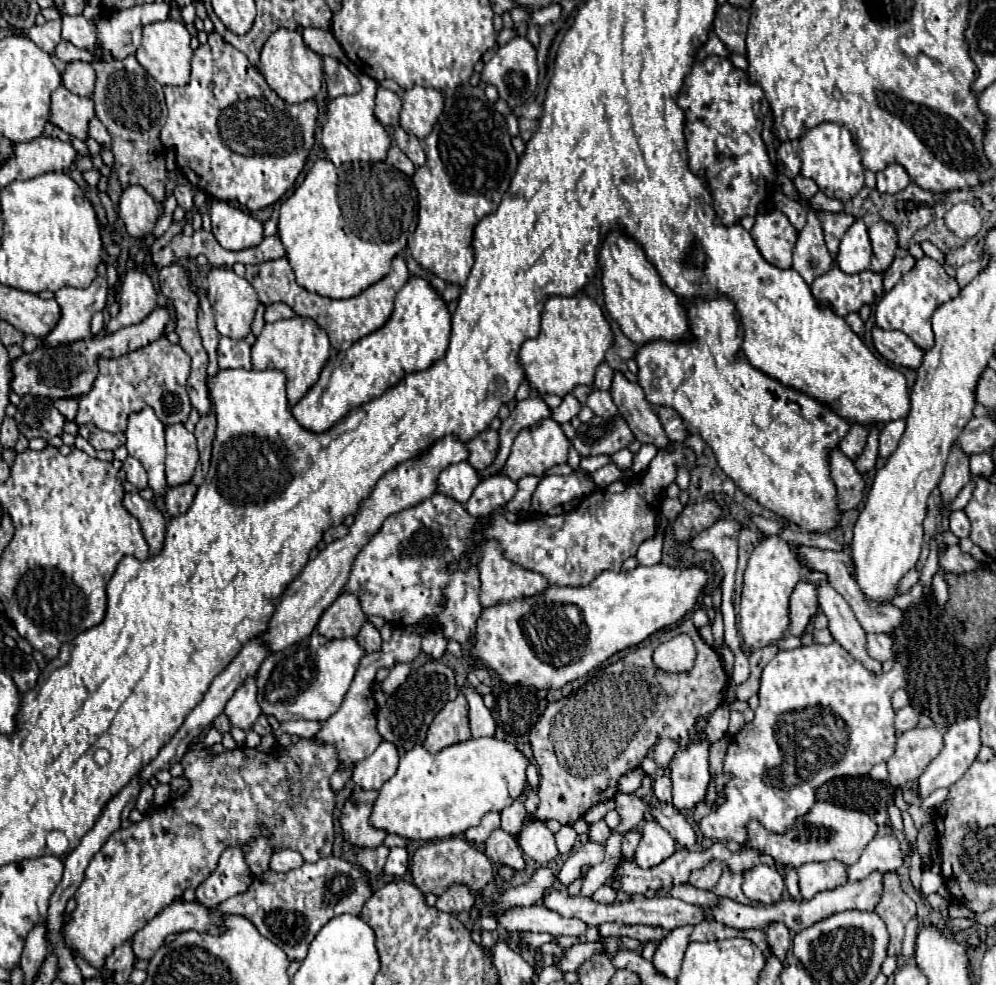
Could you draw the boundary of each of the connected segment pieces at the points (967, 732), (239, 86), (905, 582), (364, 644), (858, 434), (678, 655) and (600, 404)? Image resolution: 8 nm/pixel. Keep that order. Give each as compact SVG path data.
M968 717L960 723L954 723L948 727L948 733L944 733L944 747L938 753L936 759L932 759L932 763L928 765L928 769L918 777L918 787L916 787L916 797L924 799L928 797L932 791L936 791L938 787L950 787L954 785L964 773L966 769L972 765L972 761L978 755L978 747L980 747L980 725L976 717Z
M216 31L208 35L208 43L200 45L192 57L192 79L184 87L164 87L168 119L160 139L166 147L174 147L176 161L188 181L206 195L222 201L238 201L250 211L258 211L276 203L294 187L298 173L306 165L306 157L314 145L318 119L316 101L290 105L282 101L258 73L254 65L226 43Z
M910 569L910 573L900 581L900 593L906 593L918 581L920 581L920 569Z
M368 621L364 623L364 627L362 627L362 631L358 633L356 641L358 641L358 645L360 645L366 653L374 653L374 651L380 649L380 645L382 645L382 639L380 639L378 629L376 629L374 625L370 625Z
M854 423L852 429L848 431L848 435L842 439L838 449L854 461L862 453L862 449L866 445L866 439L868 439L868 427L860 425L860 423Z
M678 635L662 643L654 651L654 665L666 673L684 673L690 671L696 661L696 649L688 635Z
M594 389L592 395L588 397L586 405L588 405L598 417L616 417L616 413L618 413L618 409L616 409L616 405L614 405L614 401L612 401L612 397L610 397L608 391L598 391L598 389Z

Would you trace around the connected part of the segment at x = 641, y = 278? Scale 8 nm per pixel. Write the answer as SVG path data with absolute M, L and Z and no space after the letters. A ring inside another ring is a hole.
M618 229L610 231L600 249L600 269L604 299L610 317L620 325L622 333L636 345L646 345L658 339L686 341L688 339L688 313L680 299L664 285L654 265L646 259L642 247L622 235Z

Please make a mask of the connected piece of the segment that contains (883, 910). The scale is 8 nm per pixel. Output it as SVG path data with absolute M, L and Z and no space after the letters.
M884 873L883 885L880 905L876 905L874 913L880 915L888 929L890 936L888 955L898 957L906 924L917 915L917 907L915 902L906 895L906 891L902 889L896 873Z

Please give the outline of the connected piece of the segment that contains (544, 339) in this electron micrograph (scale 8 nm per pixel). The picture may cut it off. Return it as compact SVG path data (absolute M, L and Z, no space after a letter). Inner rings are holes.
M550 297L544 305L542 327L536 339L524 341L518 353L518 361L524 369L524 377L540 395L568 395L576 385L592 385L596 367L604 361L606 351L612 345L612 331L604 319L602 309L594 299L580 297Z

